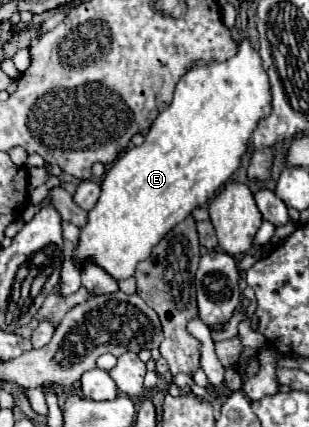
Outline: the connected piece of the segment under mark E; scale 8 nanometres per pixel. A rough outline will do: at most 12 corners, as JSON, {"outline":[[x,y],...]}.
{"outline":[[259,53],[195,67],[123,151],[73,263],[115,281],[233,175]]}

